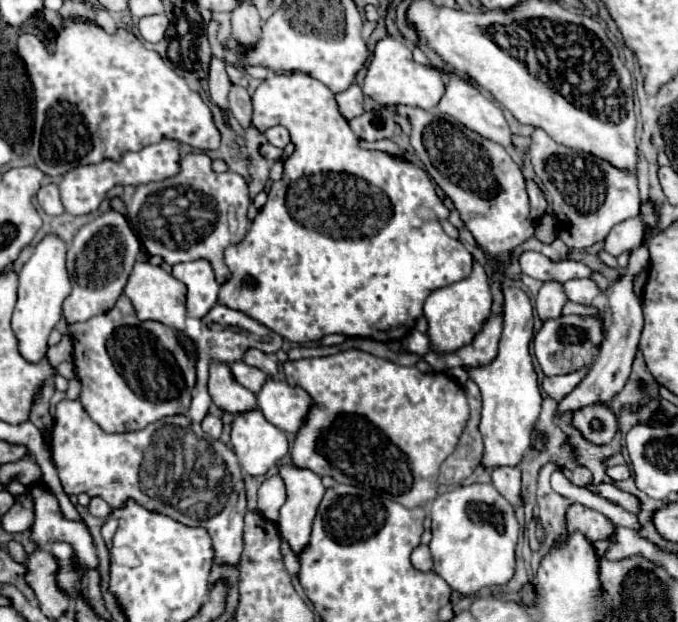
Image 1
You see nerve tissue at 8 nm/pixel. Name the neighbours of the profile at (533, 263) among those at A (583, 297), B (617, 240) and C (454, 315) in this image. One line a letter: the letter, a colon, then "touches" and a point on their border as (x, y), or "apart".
A: touches (575, 278)
B: apart
C: apart

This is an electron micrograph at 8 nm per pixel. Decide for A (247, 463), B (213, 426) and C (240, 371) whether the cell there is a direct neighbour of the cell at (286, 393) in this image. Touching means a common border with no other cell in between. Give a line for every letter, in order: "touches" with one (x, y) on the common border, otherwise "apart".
A: touches (270, 422)
B: apart
C: touches (263, 385)

